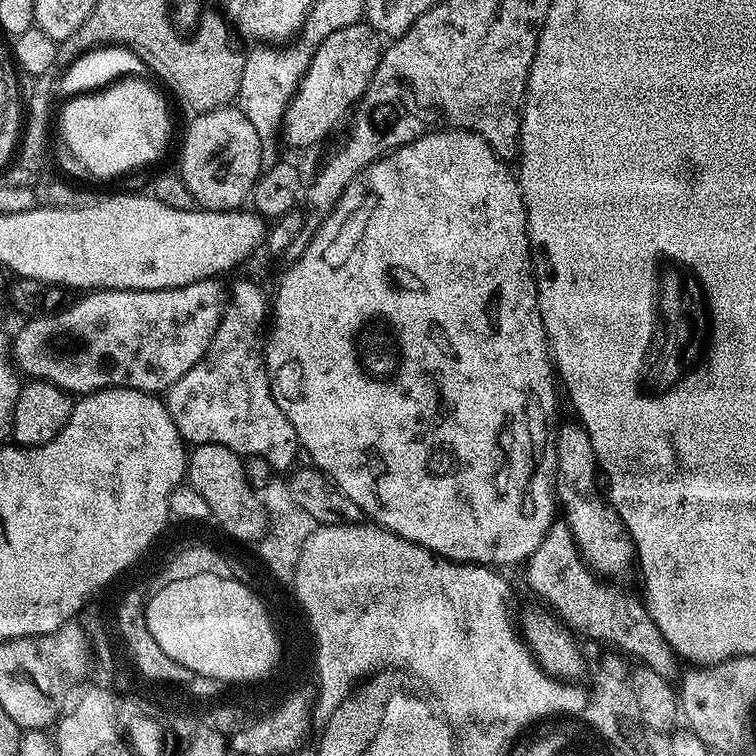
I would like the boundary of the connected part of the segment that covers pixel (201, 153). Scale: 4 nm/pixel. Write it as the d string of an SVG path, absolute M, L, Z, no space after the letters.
M236 106L202 112L195 119L184 136L179 175L190 186L190 194L194 194L201 209L218 212L239 209L243 205L240 203L251 197L252 187L262 171L258 130L250 126L250 118Z

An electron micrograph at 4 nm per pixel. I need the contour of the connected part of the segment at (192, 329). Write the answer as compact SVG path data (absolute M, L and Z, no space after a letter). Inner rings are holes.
M213 278L210 280L199 280L190 286L163 288L162 290L138 290L133 292L130 288L113 288L111 290L89 291L87 294L81 295L84 297L77 304L70 305L71 303L69 303L51 314L44 314L48 316L40 316L37 320L32 320L29 324L22 325L20 333L14 336L14 339L11 341L14 363L25 377L33 380L48 380L51 384L57 384L69 394L101 392L103 388L133 388L134 390L142 390L143 392L153 394L167 393L172 384L178 382L178 378L182 378L182 374L186 374L186 370L190 370L204 357L210 342L214 338L214 334L218 330L226 307L226 288L223 288L220 283L219 279Z

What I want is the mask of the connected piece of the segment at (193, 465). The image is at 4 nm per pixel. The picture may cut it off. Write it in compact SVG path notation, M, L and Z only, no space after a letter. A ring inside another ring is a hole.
M217 444L195 445L186 460L186 480L194 490L202 494L202 498L206 498L209 512L220 520L224 520L224 528L232 528L236 536L260 536L260 532L264 532L264 516L260 516L260 508L256 500L252 500L250 492L253 489L244 473L244 460L237 452L231 452L226 446Z

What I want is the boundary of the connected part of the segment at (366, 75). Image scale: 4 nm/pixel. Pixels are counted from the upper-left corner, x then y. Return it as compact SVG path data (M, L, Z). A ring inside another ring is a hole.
M361 22L334 30L334 34L316 47L316 53L312 55L312 61L284 111L283 139L288 139L296 148L308 148L318 143L344 115L347 117L355 109L368 91L374 70L378 70L382 51L379 39L376 29L367 22Z

